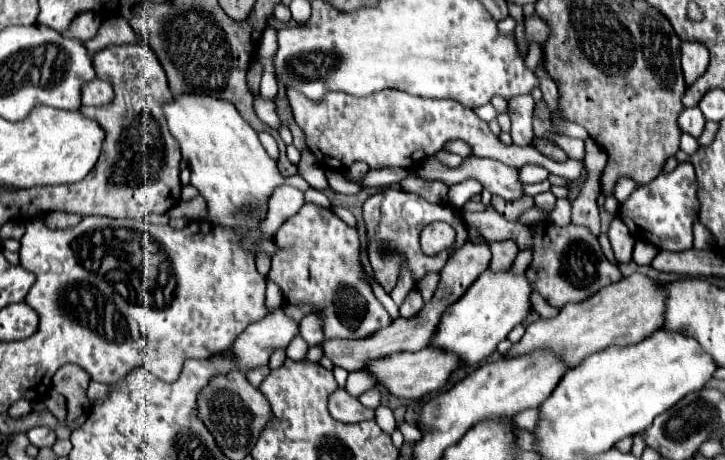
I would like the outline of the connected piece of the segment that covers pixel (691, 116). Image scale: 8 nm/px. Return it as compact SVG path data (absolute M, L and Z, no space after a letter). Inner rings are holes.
M686 108L678 116L680 130L686 132L686 134L690 134L690 136L694 136L694 138L700 138L702 136L704 124L706 124L706 118L704 118L704 114L698 108Z

